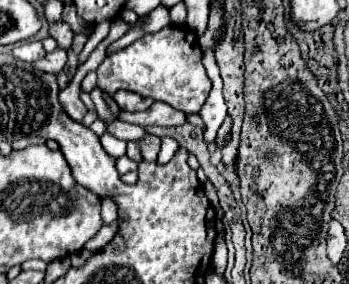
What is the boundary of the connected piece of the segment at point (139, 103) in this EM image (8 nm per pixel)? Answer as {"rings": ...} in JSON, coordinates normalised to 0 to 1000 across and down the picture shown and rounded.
{"rings":[[[335,320],[330,356],[335,356],[341,384],[352,384],[352,391],[415,391],[438,363],[421,342],[404,342],[404,335],[370,327],[370,320]]]}

